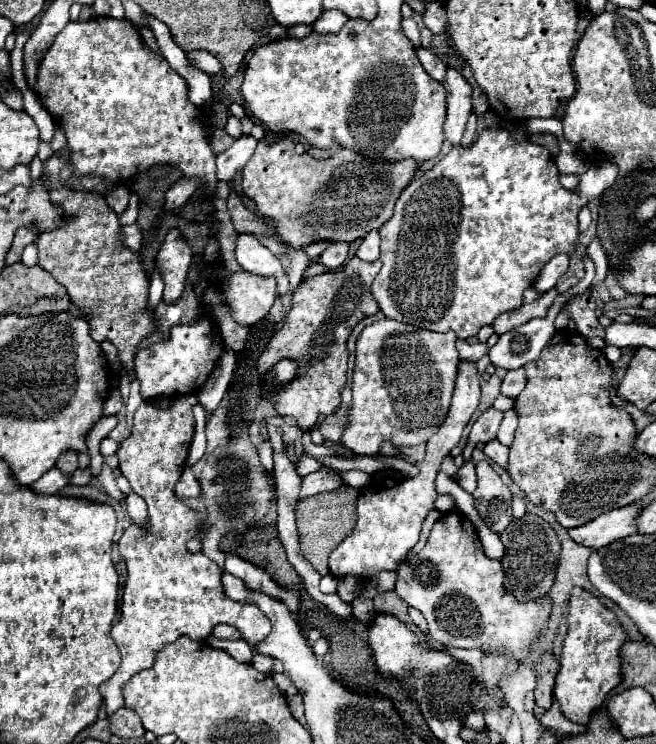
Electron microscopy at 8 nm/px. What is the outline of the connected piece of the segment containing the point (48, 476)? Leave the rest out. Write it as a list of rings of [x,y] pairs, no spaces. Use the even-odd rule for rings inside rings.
[[[52,468],[50,472],[46,472],[44,476],[40,476],[30,488],[36,492],[36,494],[56,494],[58,490],[62,490],[66,484],[68,484],[68,476],[64,476],[60,470]]]

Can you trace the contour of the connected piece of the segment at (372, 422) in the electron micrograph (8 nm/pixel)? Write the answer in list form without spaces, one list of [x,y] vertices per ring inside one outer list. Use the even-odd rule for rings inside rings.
[[[390,318],[366,326],[356,344],[352,408],[342,446],[360,456],[374,456],[386,440],[396,446],[428,442],[450,408],[458,362],[452,332],[438,334]]]

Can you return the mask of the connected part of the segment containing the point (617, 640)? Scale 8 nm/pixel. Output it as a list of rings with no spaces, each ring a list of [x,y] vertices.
[[[572,588],[568,608],[568,634],[562,644],[560,670],[554,684],[554,696],[568,720],[586,726],[592,714],[602,706],[608,692],[622,682],[620,648],[626,640],[626,630],[620,626],[612,610],[608,610],[588,590]]]

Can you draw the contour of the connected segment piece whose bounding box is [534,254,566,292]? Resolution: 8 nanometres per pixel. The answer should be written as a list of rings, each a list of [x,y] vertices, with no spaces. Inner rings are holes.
[[[556,254],[556,256],[542,268],[542,272],[540,272],[540,276],[538,276],[534,288],[536,288],[538,292],[550,290],[564,272],[566,272],[566,254]]]

